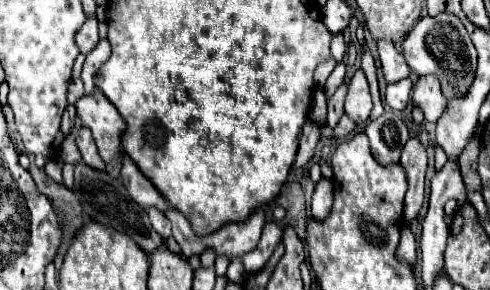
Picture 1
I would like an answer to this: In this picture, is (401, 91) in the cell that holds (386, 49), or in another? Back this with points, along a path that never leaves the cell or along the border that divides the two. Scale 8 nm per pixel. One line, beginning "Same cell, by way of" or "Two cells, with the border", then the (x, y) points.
Two cells, with the border (388, 84), (396, 83), (397, 81), (409, 78)

